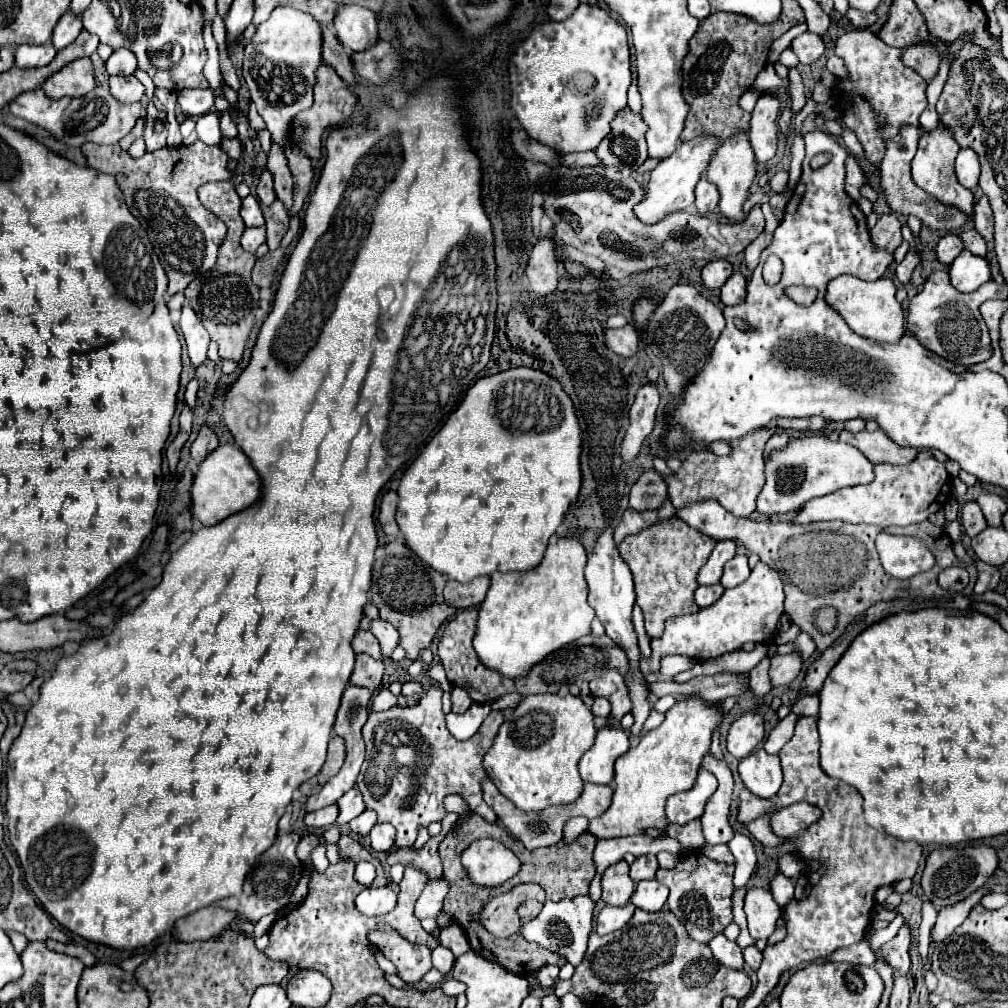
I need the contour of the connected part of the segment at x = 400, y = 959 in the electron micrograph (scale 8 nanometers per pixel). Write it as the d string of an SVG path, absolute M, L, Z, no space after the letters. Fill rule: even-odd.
M382 926L380 930L372 932L370 940L384 950L384 956L398 968L398 976L412 986L418 984L432 968L432 950L428 946L412 944L388 926Z

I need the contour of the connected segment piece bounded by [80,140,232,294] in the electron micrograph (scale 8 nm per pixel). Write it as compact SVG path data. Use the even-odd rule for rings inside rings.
M196 140L190 148L184 144L174 150L160 148L146 152L138 160L134 160L118 144L100 146L86 142L80 150L90 168L108 172L116 178L120 190L124 192L128 210L146 228L150 242L166 270L168 294L184 292L194 278L214 268L218 246L226 238L226 224L200 204L196 190L206 182L232 178L232 174L226 170L228 156L220 146L208 146Z

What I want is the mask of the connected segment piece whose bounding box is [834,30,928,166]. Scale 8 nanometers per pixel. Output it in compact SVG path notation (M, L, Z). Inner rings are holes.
M870 30L846 32L838 38L834 54L846 62L846 68L850 72L848 82L840 80L834 86L834 96L838 96L842 110L842 122L856 132L868 160L878 166L884 156L884 138L894 136L898 132L898 126L902 124L920 126L918 118L928 106L928 84L920 74L902 64L902 50L886 46Z

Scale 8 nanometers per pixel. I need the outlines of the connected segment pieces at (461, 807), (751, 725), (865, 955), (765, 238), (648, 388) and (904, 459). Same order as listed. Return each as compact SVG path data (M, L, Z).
M446 796L444 806L446 806L446 812L456 812L456 814L464 814L466 810L470 810L462 796Z
M746 712L730 726L730 732L728 732L728 738L726 738L726 748L734 758L742 760L762 740L764 740L764 720L762 720L762 716L758 712Z
M862 940L858 944L852 944L848 948L838 948L836 952L832 952L828 956L830 962L850 962L850 964L866 964L872 966L874 964L874 952L870 950L868 942Z
M762 232L746 250L744 250L744 256L746 256L746 266L748 270L754 270L758 266L758 258L760 258L760 252L770 244L772 240L772 234L768 232Z
M644 384L636 392L636 400L630 408L630 426L622 440L620 458L624 462L634 462L638 452L646 440L646 436L654 430L654 418L658 410L658 392L654 384Z
M880 428L874 432L862 430L862 432L848 432L848 430L832 430L826 434L830 440L846 442L858 448L870 462L880 464L910 464L916 456L916 448L902 448L894 440L890 440Z

